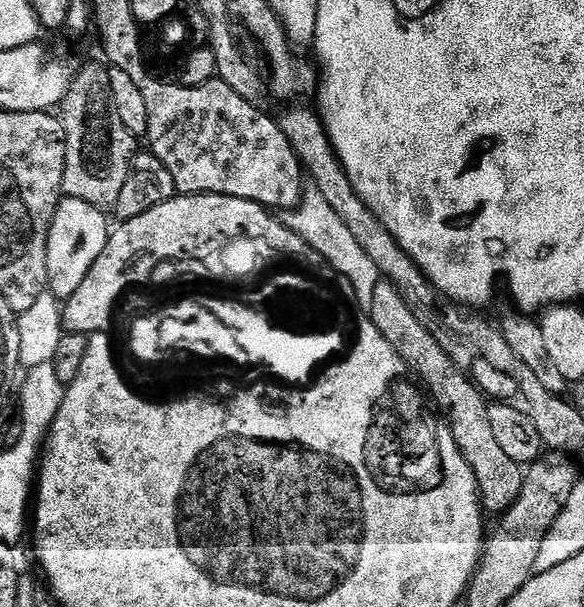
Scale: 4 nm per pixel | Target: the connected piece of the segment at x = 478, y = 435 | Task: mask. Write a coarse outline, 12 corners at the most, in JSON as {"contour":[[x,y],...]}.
{"contour":[[391,281],[370,312],[451,409],[456,442],[499,512],[524,474],[500,444],[483,391],[461,372]]}

